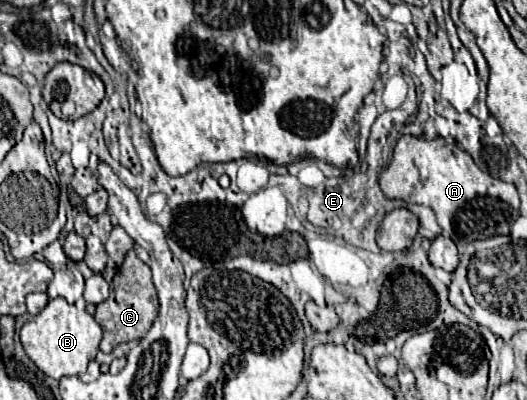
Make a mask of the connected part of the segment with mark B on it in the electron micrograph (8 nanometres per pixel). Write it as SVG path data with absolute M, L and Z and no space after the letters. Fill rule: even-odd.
M53 298L47 306L21 328L21 344L27 356L35 362L35 366L47 376L59 380L63 376L79 376L87 370L87 364L95 360L101 342L101 326L86 310L86 302L82 298L75 304L69 304L63 298Z

